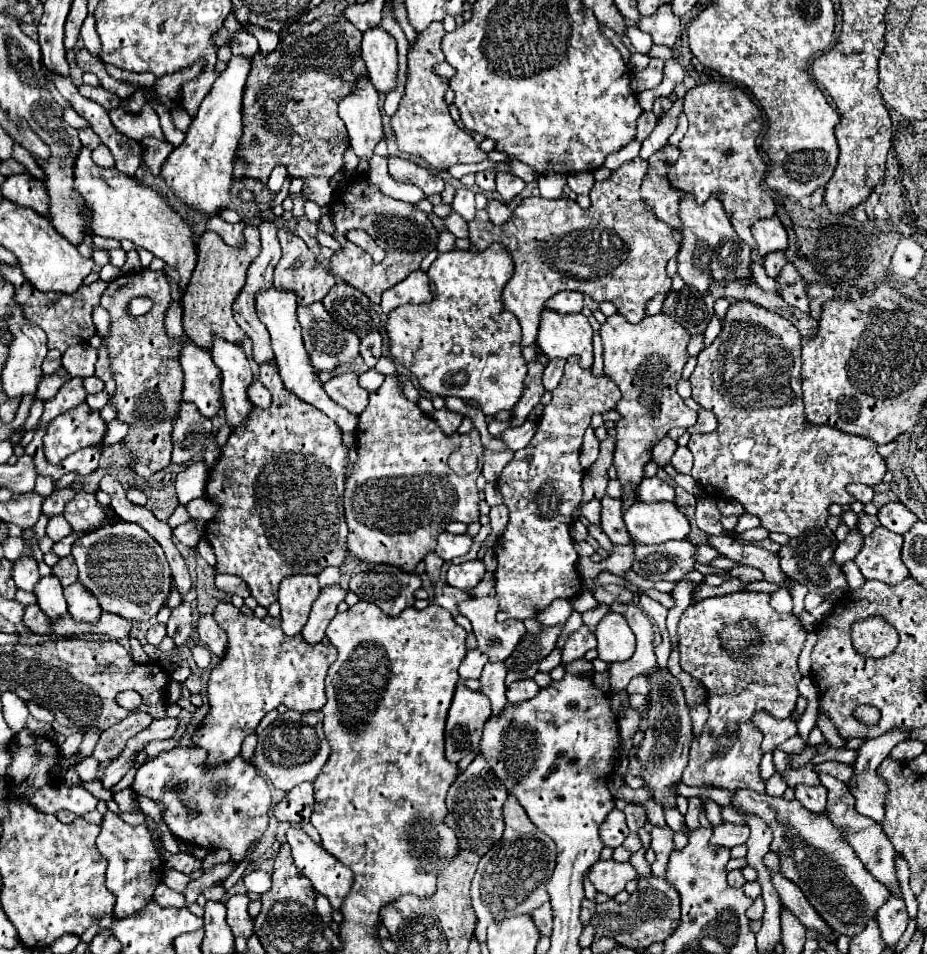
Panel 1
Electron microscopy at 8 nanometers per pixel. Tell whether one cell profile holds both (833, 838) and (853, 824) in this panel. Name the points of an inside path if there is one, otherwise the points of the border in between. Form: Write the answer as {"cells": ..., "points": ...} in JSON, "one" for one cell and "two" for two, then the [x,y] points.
{"cells":"two","points":[[825,811],[828,818],[845,832],[847,843],[852,846],[861,863],[868,868],[872,876],[876,877],[876,880],[885,884],[891,893]]}

